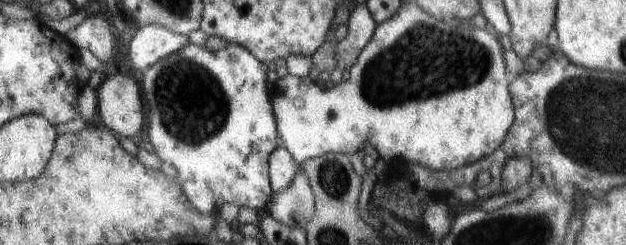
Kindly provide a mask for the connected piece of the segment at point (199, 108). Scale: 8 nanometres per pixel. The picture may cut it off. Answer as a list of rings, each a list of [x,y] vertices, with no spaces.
[[[193,43],[143,72],[144,93],[151,107],[151,143],[159,157],[179,171],[178,180],[183,189],[194,207],[203,213],[217,212],[225,203],[263,211],[274,198],[270,157],[283,143],[267,73],[269,64],[263,63],[245,46],[230,44],[222,50],[210,51],[206,46]]]

